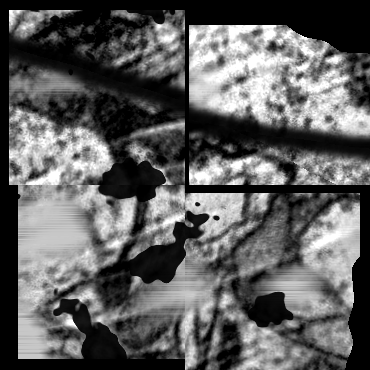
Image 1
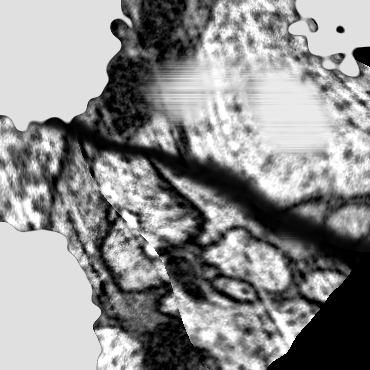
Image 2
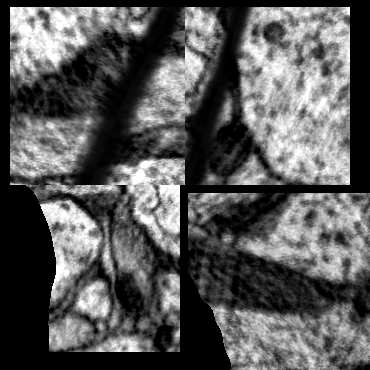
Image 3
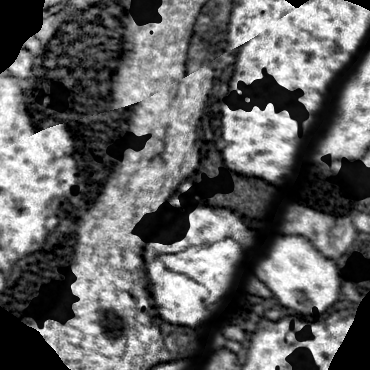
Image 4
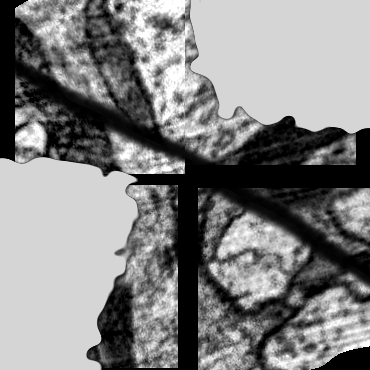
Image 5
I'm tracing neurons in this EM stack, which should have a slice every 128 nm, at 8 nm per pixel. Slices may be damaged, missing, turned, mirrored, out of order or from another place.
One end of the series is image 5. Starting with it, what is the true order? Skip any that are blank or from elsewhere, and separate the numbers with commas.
5, 4, 3, 1, 2

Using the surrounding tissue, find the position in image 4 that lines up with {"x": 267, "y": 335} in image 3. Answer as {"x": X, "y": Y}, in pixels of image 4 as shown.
{"x": 84, "y": 324}

